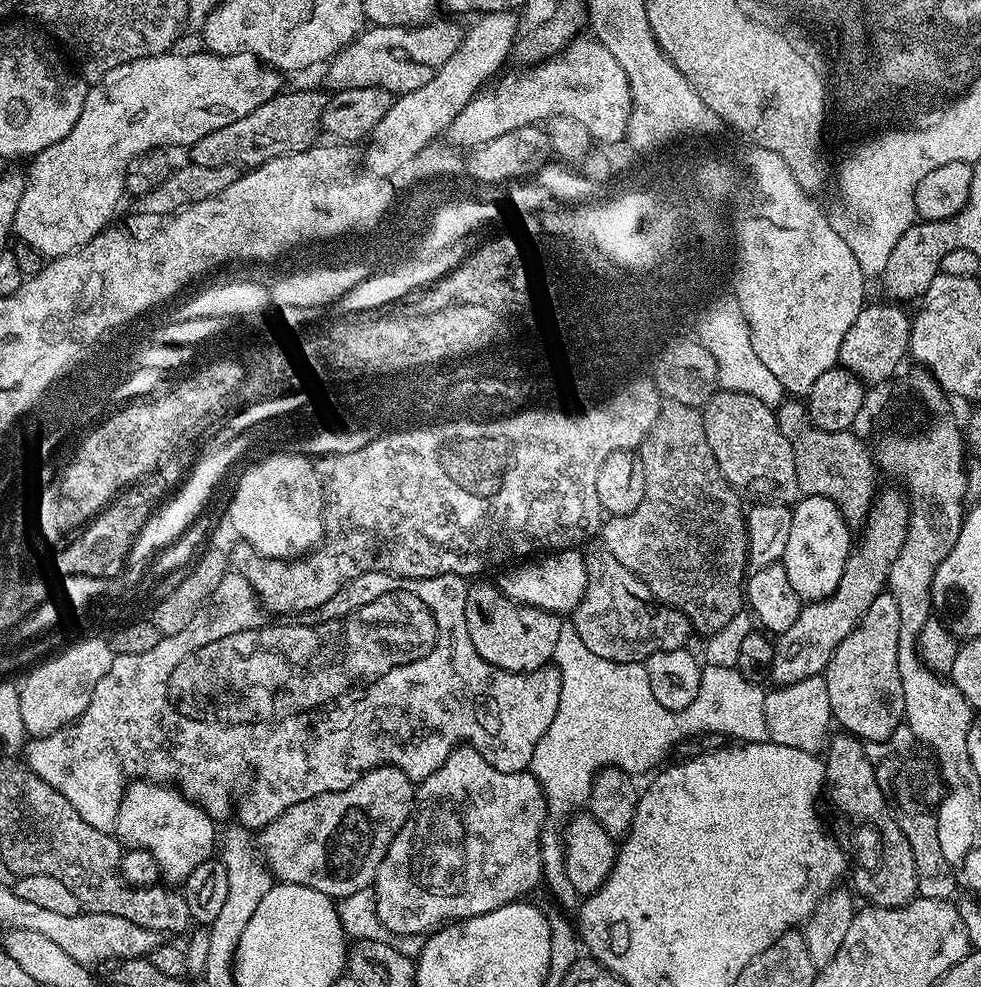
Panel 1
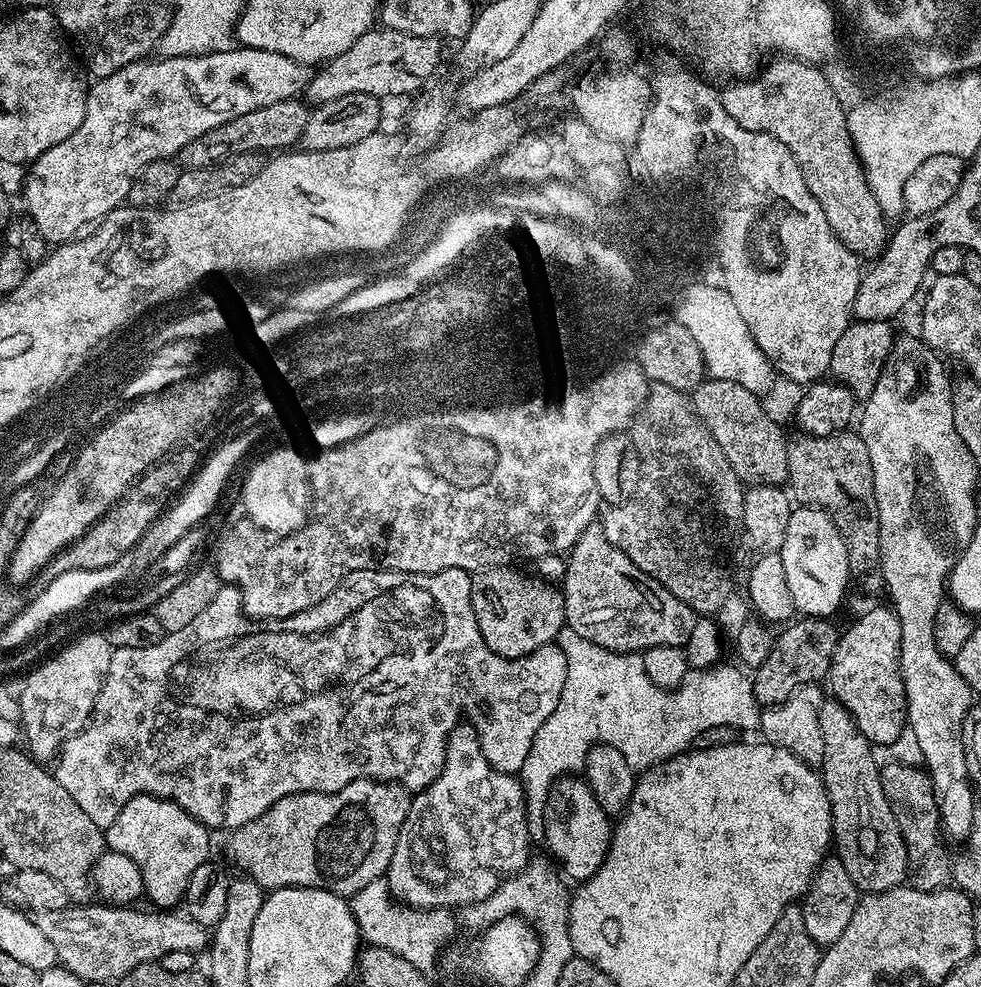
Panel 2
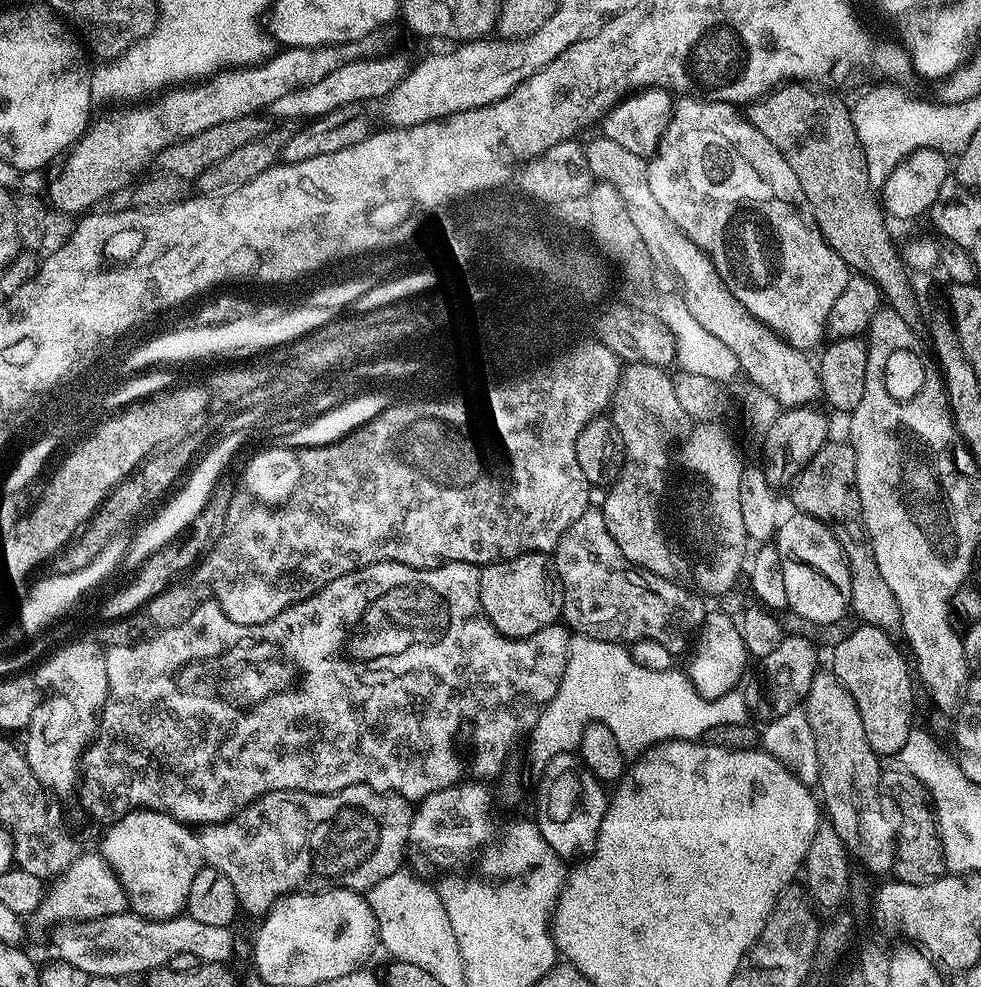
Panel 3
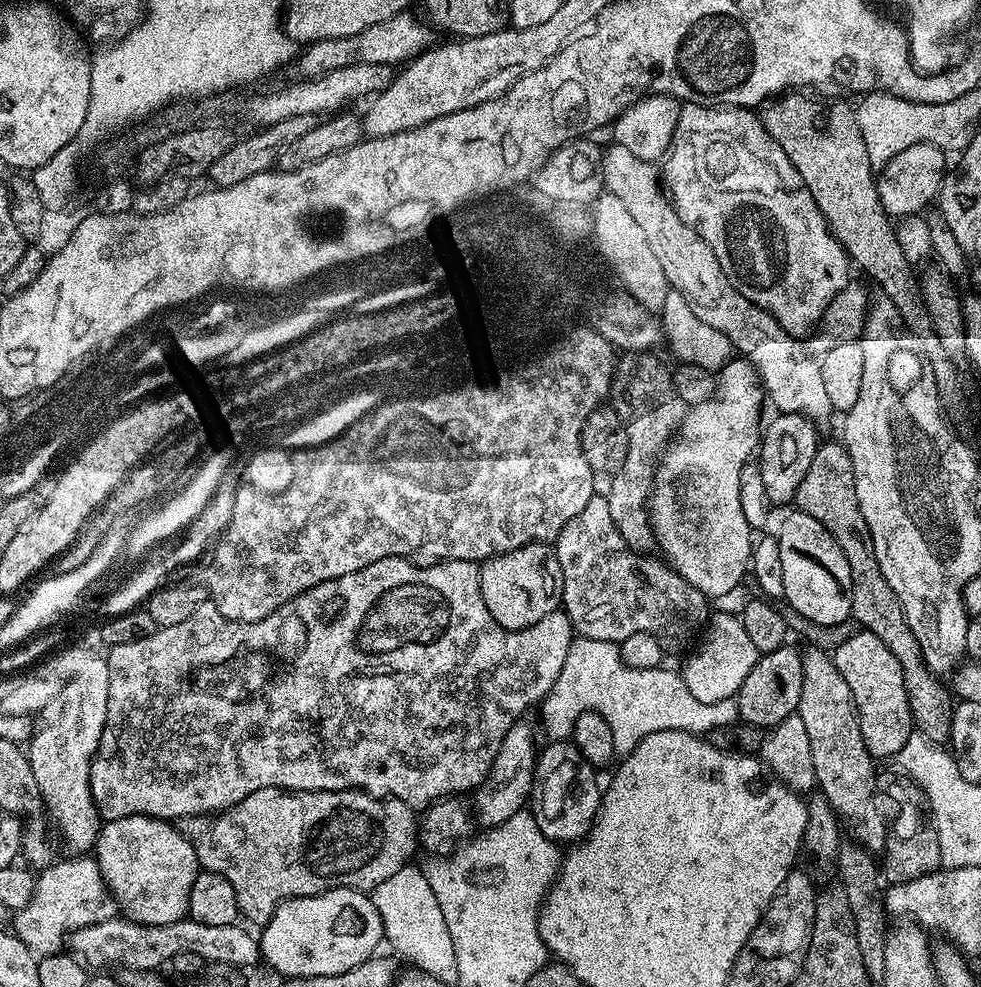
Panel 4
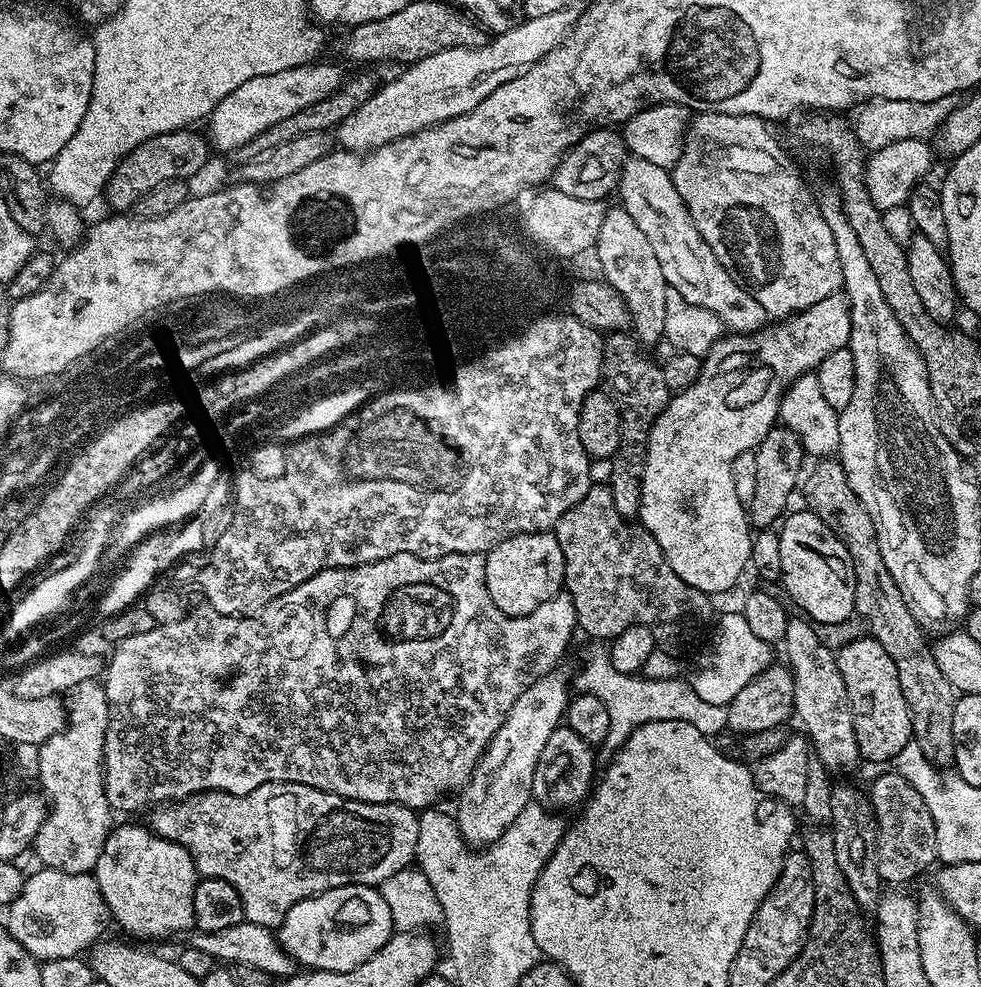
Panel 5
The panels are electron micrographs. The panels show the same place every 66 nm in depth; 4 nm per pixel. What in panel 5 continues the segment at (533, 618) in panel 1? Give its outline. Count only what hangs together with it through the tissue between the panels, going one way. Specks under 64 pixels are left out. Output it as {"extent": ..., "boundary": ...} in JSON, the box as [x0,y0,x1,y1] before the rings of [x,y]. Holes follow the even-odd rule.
{"extent":[484,531,564,616],"boundary":[[[551,531],[520,532],[517,536],[508,536],[498,546],[494,546],[484,556],[484,577],[486,590],[490,590],[490,598],[498,610],[507,616],[525,616],[538,606],[556,599],[564,588],[564,555],[562,546],[558,546],[558,538]]]}

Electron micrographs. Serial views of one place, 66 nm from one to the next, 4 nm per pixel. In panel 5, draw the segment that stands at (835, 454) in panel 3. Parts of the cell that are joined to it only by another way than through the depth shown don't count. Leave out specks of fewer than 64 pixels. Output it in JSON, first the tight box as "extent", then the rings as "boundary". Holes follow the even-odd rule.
{"extent":[802,458,958,766],"boundary":[[[820,458],[813,464],[816,465],[813,466],[812,473],[809,476],[807,473],[802,480],[804,500],[808,503],[805,504],[807,511],[813,512],[815,516],[822,518],[822,522],[826,522],[826,526],[830,526],[833,534],[846,546],[846,550],[850,554],[850,562],[854,562],[854,574],[856,575],[854,582],[855,615],[860,616],[865,621],[867,631],[872,639],[877,640],[882,646],[882,650],[886,650],[886,654],[890,654],[891,660],[894,661],[894,666],[898,670],[898,686],[902,686],[902,694],[906,698],[906,706],[910,710],[912,740],[922,746],[922,750],[931,764],[937,766],[951,765],[954,758],[954,706],[958,699],[958,693],[950,686],[950,682],[946,682],[946,674],[942,674],[942,670],[938,670],[938,662],[932,653],[933,645],[930,640],[928,644],[923,630],[920,629],[919,622],[916,621],[915,614],[908,609],[908,604],[904,601],[906,596],[901,585],[890,574],[886,562],[882,562],[882,550],[878,542],[876,524],[862,506],[858,494],[854,494],[850,482],[846,478],[846,470],[836,458]]]}

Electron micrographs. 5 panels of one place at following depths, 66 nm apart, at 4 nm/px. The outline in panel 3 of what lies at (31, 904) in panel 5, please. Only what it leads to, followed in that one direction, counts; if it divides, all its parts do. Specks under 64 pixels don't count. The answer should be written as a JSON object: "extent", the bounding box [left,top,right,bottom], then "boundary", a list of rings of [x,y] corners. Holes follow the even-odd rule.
{"extent":[38,851,129,926],"boundary":[[[83,851],[67,871],[55,877],[53,886],[40,903],[38,916],[48,926],[66,920],[93,920],[110,914],[129,911],[128,894],[119,874],[112,868],[107,858],[99,851]]]}

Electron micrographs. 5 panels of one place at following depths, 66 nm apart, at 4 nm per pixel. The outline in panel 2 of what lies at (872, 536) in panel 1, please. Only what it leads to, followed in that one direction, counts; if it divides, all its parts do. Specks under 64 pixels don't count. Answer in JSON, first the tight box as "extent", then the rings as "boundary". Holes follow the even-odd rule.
{"extent":[752,618,838,706],"boundary":[[[800,618],[789,623],[783,629],[785,632],[773,639],[770,658],[766,658],[752,676],[752,689],[761,706],[786,702],[796,688],[815,684],[827,677],[838,639],[838,628],[832,623],[828,618]]]}

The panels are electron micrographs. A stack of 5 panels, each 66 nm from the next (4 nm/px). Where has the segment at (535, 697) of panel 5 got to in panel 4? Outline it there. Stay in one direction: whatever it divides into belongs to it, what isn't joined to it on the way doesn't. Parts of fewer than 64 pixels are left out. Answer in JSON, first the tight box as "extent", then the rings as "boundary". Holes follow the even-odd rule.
{"extent":[474,722,538,826],"boundary":[[[518,722],[504,736],[502,746],[492,763],[492,769],[488,772],[488,777],[483,784],[475,789],[476,808],[474,804],[474,816],[480,820],[484,826],[495,826],[506,822],[515,812],[521,811],[525,807],[526,801],[532,795],[532,782],[534,779],[534,769],[538,755],[536,740],[532,737],[532,728],[528,722]]]}

